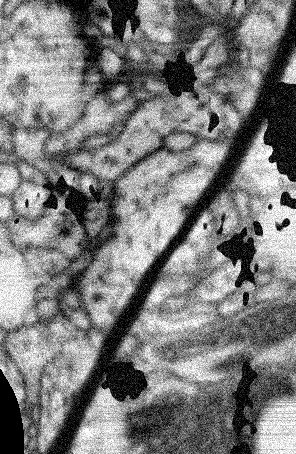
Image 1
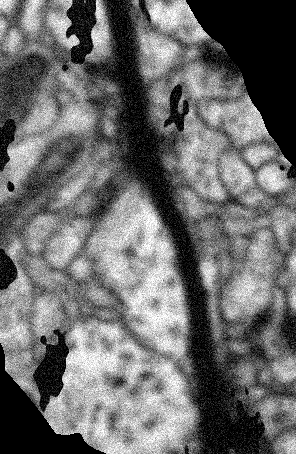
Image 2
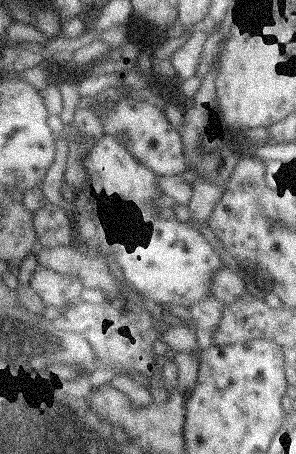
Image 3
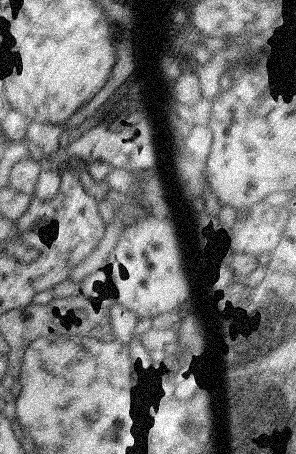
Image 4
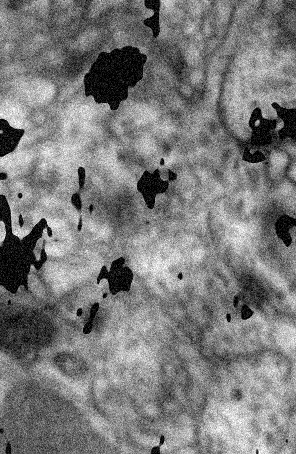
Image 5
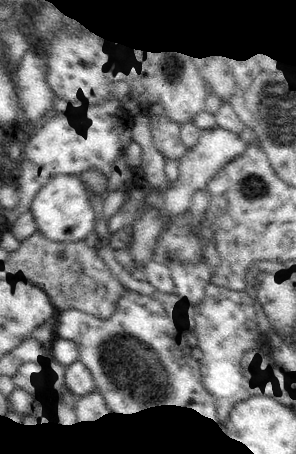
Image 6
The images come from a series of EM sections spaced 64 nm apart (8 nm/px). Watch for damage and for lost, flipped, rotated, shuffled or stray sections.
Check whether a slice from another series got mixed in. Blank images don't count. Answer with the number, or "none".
none

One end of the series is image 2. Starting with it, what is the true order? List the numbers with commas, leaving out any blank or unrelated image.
2, 1, 4, 3, 5, 6

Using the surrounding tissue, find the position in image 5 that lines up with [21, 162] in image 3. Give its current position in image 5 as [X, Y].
[4, 164]

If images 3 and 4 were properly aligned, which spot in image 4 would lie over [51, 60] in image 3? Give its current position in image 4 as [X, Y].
[213, 58]

